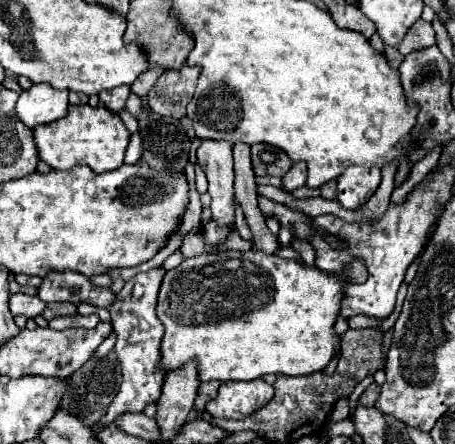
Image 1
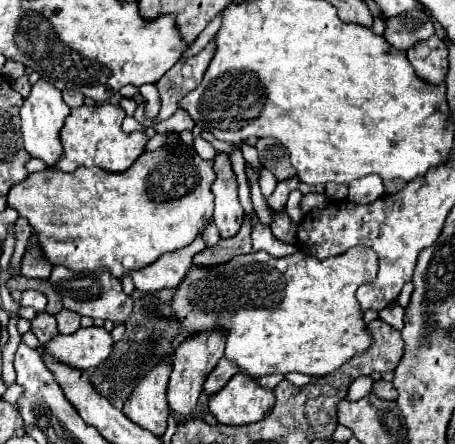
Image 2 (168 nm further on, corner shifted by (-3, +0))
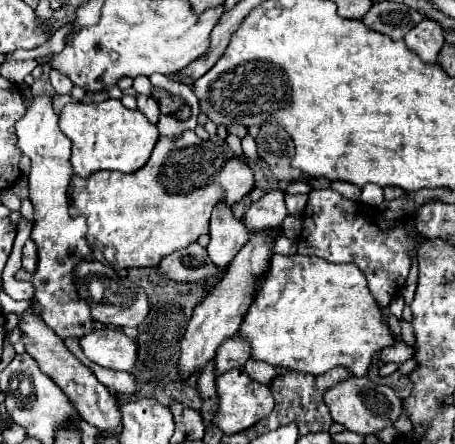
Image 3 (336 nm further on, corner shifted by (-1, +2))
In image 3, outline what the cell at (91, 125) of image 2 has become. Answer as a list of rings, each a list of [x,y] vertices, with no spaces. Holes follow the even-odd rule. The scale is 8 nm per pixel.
[[[104,100],[100,104],[66,104],[60,112],[60,128],[72,140],[72,166],[82,178],[98,170],[136,172],[142,168],[158,142],[158,128],[150,124],[138,110],[128,110],[120,100]]]

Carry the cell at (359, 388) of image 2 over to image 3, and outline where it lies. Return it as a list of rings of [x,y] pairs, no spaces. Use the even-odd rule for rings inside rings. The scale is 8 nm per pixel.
[[[274,254],[270,270],[260,280],[258,294],[248,308],[248,316],[240,326],[242,338],[252,346],[252,358],[268,362],[272,366],[284,366],[288,370],[302,370],[308,374],[324,374],[330,368],[346,366],[350,374],[364,376],[372,356],[382,346],[392,346],[394,336],[384,322],[380,306],[366,286],[364,274],[354,264],[332,264],[316,256],[282,256]]]

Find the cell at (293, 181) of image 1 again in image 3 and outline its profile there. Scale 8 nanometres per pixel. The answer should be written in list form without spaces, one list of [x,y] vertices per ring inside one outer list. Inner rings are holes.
[[[272,190],[258,202],[254,202],[248,212],[244,214],[242,222],[250,232],[266,230],[280,226],[282,220],[286,218],[286,206],[284,206],[284,192],[282,190]]]

